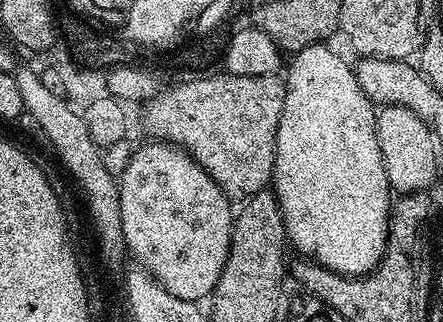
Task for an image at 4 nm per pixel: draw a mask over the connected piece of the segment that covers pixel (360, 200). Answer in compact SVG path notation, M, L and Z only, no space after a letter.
M325 42L313 43L304 49L293 52L291 61L284 71L286 96L284 97L284 109L280 113L280 125L276 133L276 145L274 146L274 177L272 190L278 199L282 210L282 220L286 226L286 238L291 248L298 250L299 256L314 260L321 267L327 267L329 271L335 271L341 275L367 275L377 267L382 260L382 254L386 251L386 238L390 232L390 208L392 206L392 188L388 181L388 173L384 169L384 157L380 153L380 141L376 137L375 104L360 89L360 81L354 76L354 67L346 64L332 48L326 47Z

